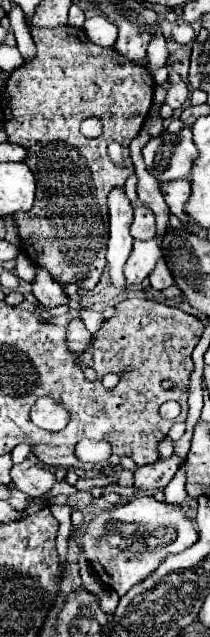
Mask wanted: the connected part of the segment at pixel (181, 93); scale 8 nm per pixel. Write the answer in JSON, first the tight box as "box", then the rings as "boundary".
{"box":[167,72,187,108],"boundary":[[[171,72],[171,74],[169,74],[169,80],[171,80],[173,86],[167,90],[167,104],[169,104],[171,108],[181,108],[183,102],[187,100],[187,88],[185,88],[185,84],[181,82],[181,78],[179,78],[177,72]]]}

